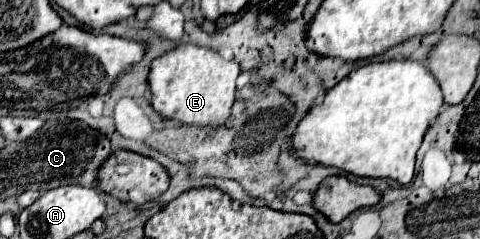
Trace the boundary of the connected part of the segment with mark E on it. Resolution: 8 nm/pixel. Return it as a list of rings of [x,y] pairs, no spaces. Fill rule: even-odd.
[[[181,44],[165,56],[157,58],[147,76],[151,90],[151,106],[161,118],[177,120],[185,126],[223,126],[231,116],[235,102],[235,80],[239,76],[239,64],[225,60],[219,52],[197,46]]]

